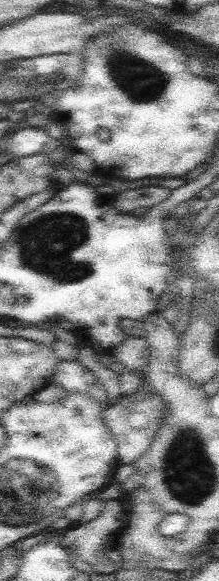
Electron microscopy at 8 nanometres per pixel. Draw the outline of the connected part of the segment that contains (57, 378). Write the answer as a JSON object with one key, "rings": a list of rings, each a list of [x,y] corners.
{"rings":[[[75,359],[62,360],[56,365],[56,370],[51,376],[51,384],[60,385],[67,392],[94,395],[95,401],[106,403],[106,393],[98,383],[96,376]]]}

